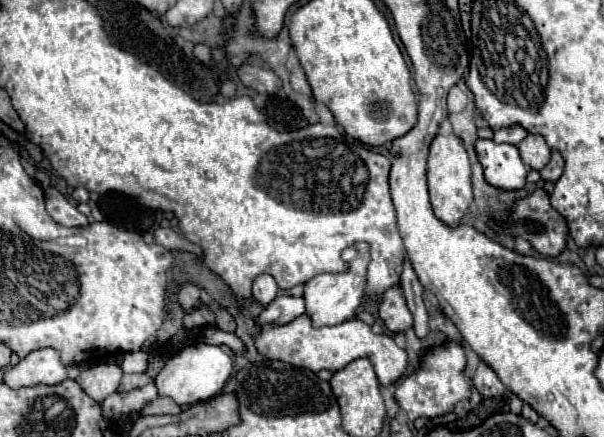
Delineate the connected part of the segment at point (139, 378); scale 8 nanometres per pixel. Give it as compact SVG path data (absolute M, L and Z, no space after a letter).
M136 373L136 375L124 375L120 385L118 385L118 393L128 393L128 391L134 391L134 389L140 389L144 387L146 383L150 383L152 379L146 375L146 373Z

